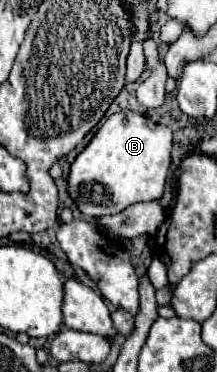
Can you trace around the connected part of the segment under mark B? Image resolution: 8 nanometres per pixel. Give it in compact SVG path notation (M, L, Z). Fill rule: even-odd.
M134 111L110 115L70 165L68 195L86 217L114 215L140 201L162 197L170 167L172 131Z

